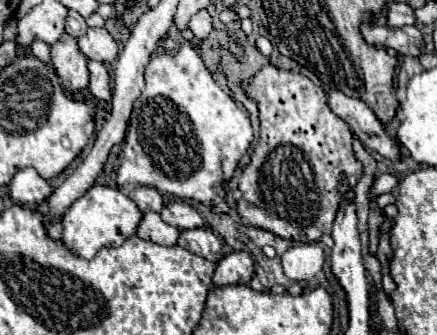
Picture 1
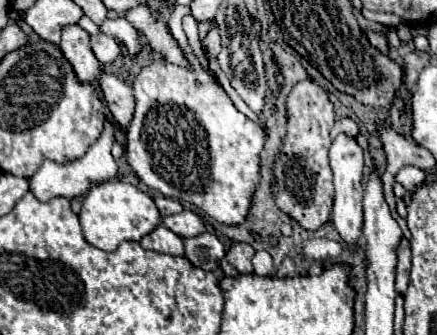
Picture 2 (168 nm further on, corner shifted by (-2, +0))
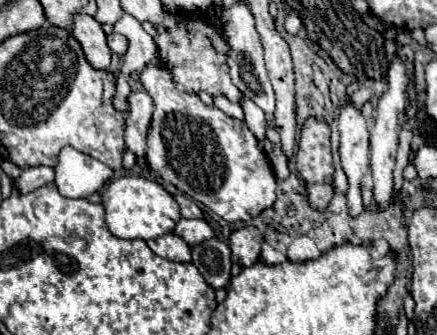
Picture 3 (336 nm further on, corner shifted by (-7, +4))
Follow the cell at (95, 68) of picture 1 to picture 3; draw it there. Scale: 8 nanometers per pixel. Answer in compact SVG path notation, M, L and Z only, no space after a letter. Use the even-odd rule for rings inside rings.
M131 92L127 102L129 102L129 116L125 122L125 144L135 156L143 158L147 150L147 134L155 104L147 92Z

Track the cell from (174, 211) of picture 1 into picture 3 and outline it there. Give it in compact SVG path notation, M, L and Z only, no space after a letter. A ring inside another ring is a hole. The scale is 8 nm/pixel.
M181 220L175 230L173 230L179 238L183 238L189 246L201 244L203 240L209 240L213 236L211 226L205 220Z

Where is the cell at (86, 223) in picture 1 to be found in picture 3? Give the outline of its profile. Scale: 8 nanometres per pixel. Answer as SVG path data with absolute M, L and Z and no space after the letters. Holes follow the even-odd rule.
M143 176L115 178L105 186L101 196L103 196L103 206L105 206L107 226L111 234L117 238L127 238L127 240L159 238L167 232L173 232L173 228L181 220L179 204L175 202L175 198L161 184L147 180Z

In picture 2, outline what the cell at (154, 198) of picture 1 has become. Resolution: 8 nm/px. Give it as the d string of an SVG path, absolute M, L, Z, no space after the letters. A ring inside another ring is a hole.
M158 196L158 198L154 198L154 204L158 206L158 210L160 210L162 216L182 212L182 204L180 204L178 200L172 200L172 198L166 198L166 196Z

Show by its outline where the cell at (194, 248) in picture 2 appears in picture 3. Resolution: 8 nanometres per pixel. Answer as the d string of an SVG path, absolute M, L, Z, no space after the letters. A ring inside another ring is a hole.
M211 238L203 244L197 244L191 248L193 264L205 278L205 282L219 290L227 288L231 282L231 250L225 242Z

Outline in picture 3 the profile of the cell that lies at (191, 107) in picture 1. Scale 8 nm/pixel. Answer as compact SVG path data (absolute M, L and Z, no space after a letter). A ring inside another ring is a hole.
M149 64L141 72L141 84L155 100L151 136L147 138L151 170L227 222L249 224L251 218L273 206L277 198L275 174L245 122L205 106L197 94L179 92L167 68L159 68L159 64Z

